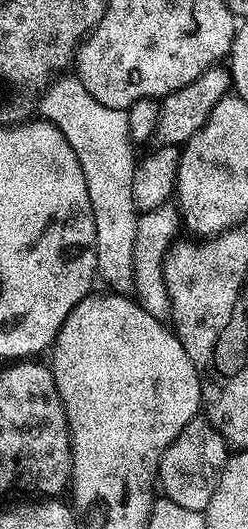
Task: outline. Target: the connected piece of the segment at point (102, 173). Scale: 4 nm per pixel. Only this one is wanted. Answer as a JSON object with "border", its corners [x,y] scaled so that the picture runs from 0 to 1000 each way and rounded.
{"border":[[[230,142],[169,168],[165,181],[141,200],[145,212],[177,227],[198,229],[238,248],[254,248],[254,263],[286,270],[286,285],[302,285],[302,301],[335,316],[335,338],[351,338],[351,369],[367,374],[367,406],[383,406],[383,490],[391,491],[391,524],[423,529],[419,544],[464,554],[508,558],[536,554],[536,461],[560,397],[544,376],[528,376],[528,338],[544,331],[552,304],[536,297],[544,268],[520,259],[512,217],[500,206],[415,202],[351,164],[302,142]]]}

